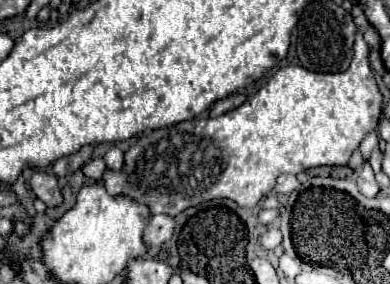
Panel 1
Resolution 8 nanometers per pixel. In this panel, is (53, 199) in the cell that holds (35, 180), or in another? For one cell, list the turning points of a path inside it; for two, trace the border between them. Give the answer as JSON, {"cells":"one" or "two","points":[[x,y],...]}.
{"cells":"one","points":[[41,192]]}

